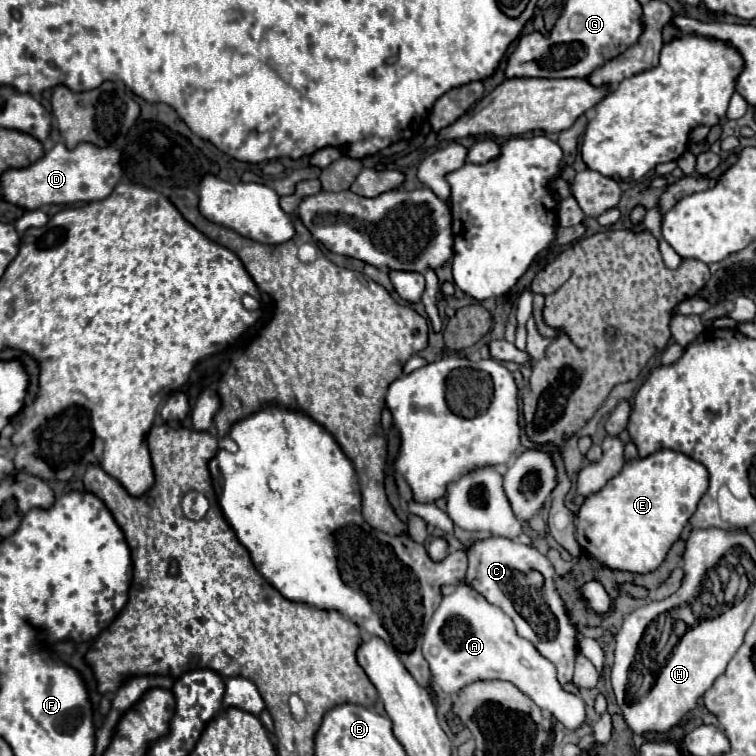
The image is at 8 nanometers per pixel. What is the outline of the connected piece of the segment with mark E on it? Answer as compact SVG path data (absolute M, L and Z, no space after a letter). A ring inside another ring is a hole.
M671 449L655 451L645 459L627 461L623 471L617 477L613 477L605 485L605 489L583 501L577 513L579 519L577 519L575 539L585 553L596 558L607 569L651 573L663 563L667 551L679 539L699 499L707 491L707 485L709 485L707 469L699 461Z

